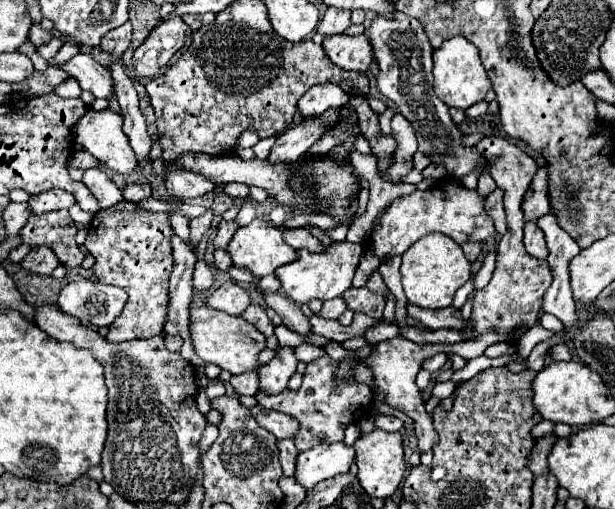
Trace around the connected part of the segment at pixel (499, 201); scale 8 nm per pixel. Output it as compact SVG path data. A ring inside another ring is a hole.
M495 188L487 200L485 200L485 210L491 214L493 222L495 222L495 230L497 234L505 234L507 226L505 226L505 210L503 210L503 190Z

